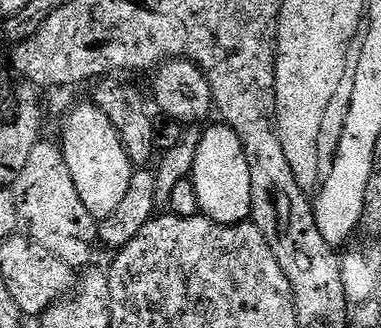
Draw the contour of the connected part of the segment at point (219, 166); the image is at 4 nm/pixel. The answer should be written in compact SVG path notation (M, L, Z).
M215 122L200 133L197 156L190 164L190 177L197 191L199 211L220 224L242 224L252 215L252 171L244 143L230 125Z

